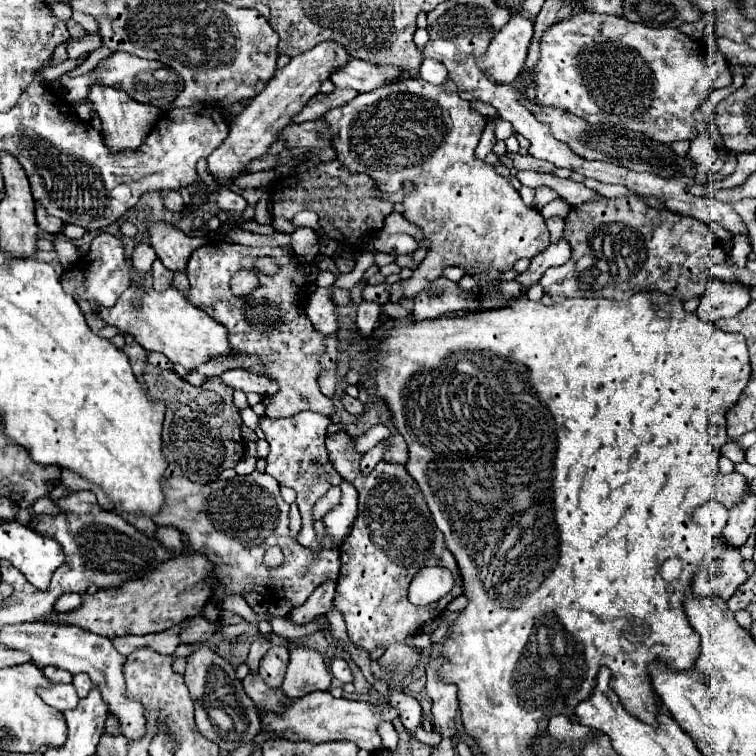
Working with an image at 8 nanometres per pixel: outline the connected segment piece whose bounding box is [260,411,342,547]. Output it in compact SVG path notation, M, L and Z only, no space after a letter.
M302 411L300 415L288 417L288 419L268 419L262 417L260 429L266 433L266 441L270 445L270 453L266 457L266 473L272 475L280 485L292 487L298 497L296 505L300 507L302 515L302 529L298 533L298 543L304 547L310 547L316 541L316 531L312 525L312 507L314 503L334 485L340 485L342 477L332 467L332 461L328 459L328 451L324 447L326 439L326 427L330 425L330 419L324 419L324 415L316 415L312 411Z

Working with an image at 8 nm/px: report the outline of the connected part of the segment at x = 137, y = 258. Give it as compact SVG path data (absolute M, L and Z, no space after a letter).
M140 243L140 245L134 249L134 253L132 253L132 263L134 263L134 267L136 267L136 271L138 271L140 275L144 275L146 271L150 271L154 259L156 259L156 253L154 253L152 247L146 245L146 243Z

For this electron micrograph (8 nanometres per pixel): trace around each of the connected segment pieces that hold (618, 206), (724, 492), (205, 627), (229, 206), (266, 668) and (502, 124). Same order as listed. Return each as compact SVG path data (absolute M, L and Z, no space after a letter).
M632 195L618 199L600 197L596 201L572 207L572 211L566 217L566 235L570 239L572 257L560 267L550 267L540 279L544 293L548 293L554 299L606 297L620 301L630 299L634 293L642 289L656 289L686 301L688 297L702 295L704 287L708 285L708 279L712 277L712 267L726 263L726 251L702 221L666 209L652 209Z
M732 471L728 475L718 473L714 479L714 499L726 505L728 509L738 503L746 493L746 477Z
M198 615L198 617L192 617L188 621L188 625L182 629L180 637L186 643L198 643L198 641L210 639L210 635L214 633L214 629L216 629L216 623L210 623L202 615Z
M220 187L218 195L216 195L216 207L222 209L222 211L238 211L242 213L246 209L246 199L238 193L234 193L232 189L228 187Z
M284 645L270 647L260 661L260 675L270 687L280 687L288 667L288 649Z
M496 119L496 129L494 129L494 133L496 133L496 139L504 141L504 139L508 139L508 137L514 133L514 129L512 129L512 125L510 125L508 121Z

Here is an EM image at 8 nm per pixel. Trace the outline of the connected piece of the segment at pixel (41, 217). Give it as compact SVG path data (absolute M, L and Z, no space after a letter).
M36 201L36 223L38 223L38 227L40 227L42 231L46 231L46 233L50 233L50 235L60 233L60 231L62 231L62 225L64 225L60 219L52 217L38 201Z

